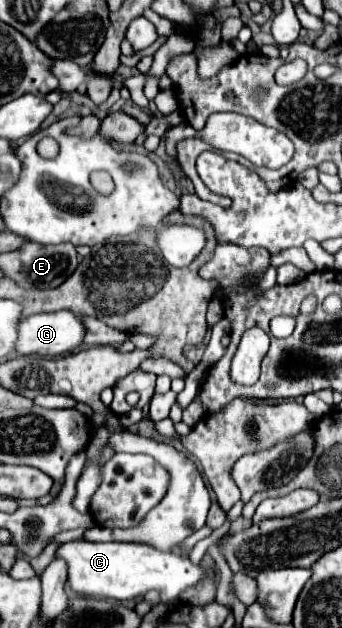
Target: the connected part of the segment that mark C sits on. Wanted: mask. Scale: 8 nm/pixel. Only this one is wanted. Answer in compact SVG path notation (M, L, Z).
M76 540L76 542L64 542L58 546L54 558L60 558L68 566L68 586L76 594L82 596L96 596L96 598L116 598L116 600L134 600L136 596L144 596L148 590L158 590L160 598L164 604L176 600L186 588L198 584L204 576L206 570L200 568L200 564L192 564L190 558L182 558L180 554L172 552L160 552L152 546L144 544L124 544L124 542L86 542L86 540Z

